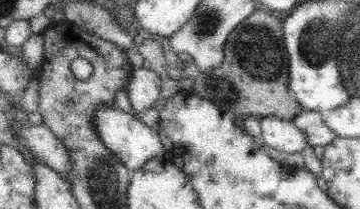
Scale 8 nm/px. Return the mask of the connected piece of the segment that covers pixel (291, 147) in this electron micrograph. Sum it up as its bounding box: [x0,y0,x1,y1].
[260,116,310,154]

